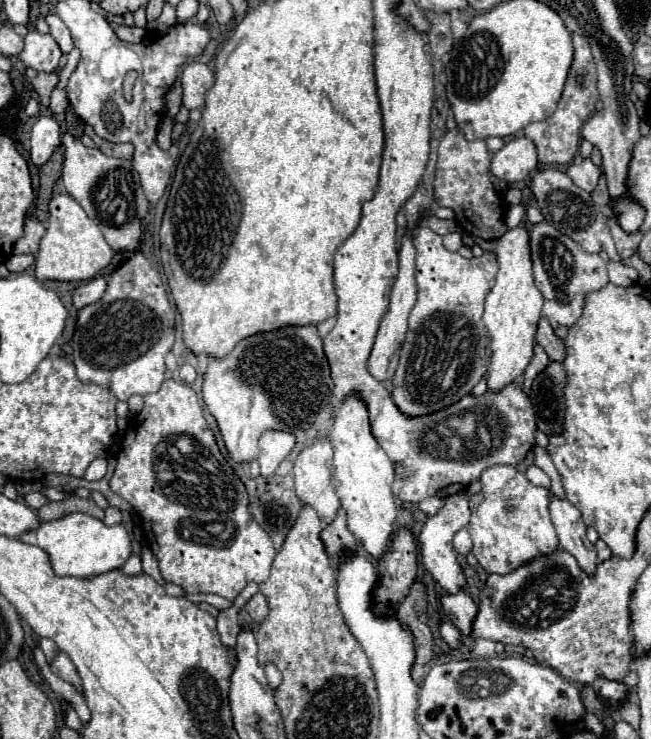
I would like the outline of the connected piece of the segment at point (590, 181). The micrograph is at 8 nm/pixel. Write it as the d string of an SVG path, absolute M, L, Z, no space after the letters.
M584 159L584 161L578 163L578 165L576 165L576 163L568 165L566 173L568 173L568 177L570 177L578 187L582 187L584 191L592 191L592 189L596 187L598 179L600 179L600 169L592 163L592 159Z

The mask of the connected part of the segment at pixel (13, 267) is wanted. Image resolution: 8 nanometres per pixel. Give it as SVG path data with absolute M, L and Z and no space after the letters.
M12 255L4 265L12 273L22 273L24 269L28 269L32 265L32 261L34 261L34 255Z

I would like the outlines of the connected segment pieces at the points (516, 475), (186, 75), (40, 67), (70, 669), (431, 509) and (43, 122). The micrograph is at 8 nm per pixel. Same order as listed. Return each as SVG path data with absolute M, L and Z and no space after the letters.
M494 465L484 469L480 483L484 501L478 511L472 513L468 533L474 541L472 553L486 573L506 575L506 571L514 571L518 563L526 563L526 559L558 547L558 537L548 513L550 489L532 485L526 475L512 465Z
M188 63L182 71L182 105L186 109L196 109L204 105L204 93L214 85L214 73L204 63Z
M30 31L24 37L24 49L20 53L20 61L26 67L32 67L34 71L52 73L60 57L62 57L62 51L50 33L42 35L38 31Z
M58 651L58 655L54 657L54 661L50 663L50 669L52 673L56 673L58 677L62 677L64 681L68 681L70 685L76 687L76 691L82 691L82 679L74 667L74 663L70 661L70 657L62 651Z
M432 497L432 499L422 501L418 507L420 507L420 511L424 511L426 515L434 515L434 513L438 513L438 511L440 511L440 507L442 507L442 499Z
M40 115L38 121L31 129L30 137L30 159L36 167L44 165L54 149L60 145L60 125L52 117Z

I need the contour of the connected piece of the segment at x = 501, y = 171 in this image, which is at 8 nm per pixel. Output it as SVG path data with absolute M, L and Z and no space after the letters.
M520 137L508 141L500 151L492 155L490 171L506 183L518 183L526 179L536 167L538 159L534 143L530 143L530 139L526 137Z

